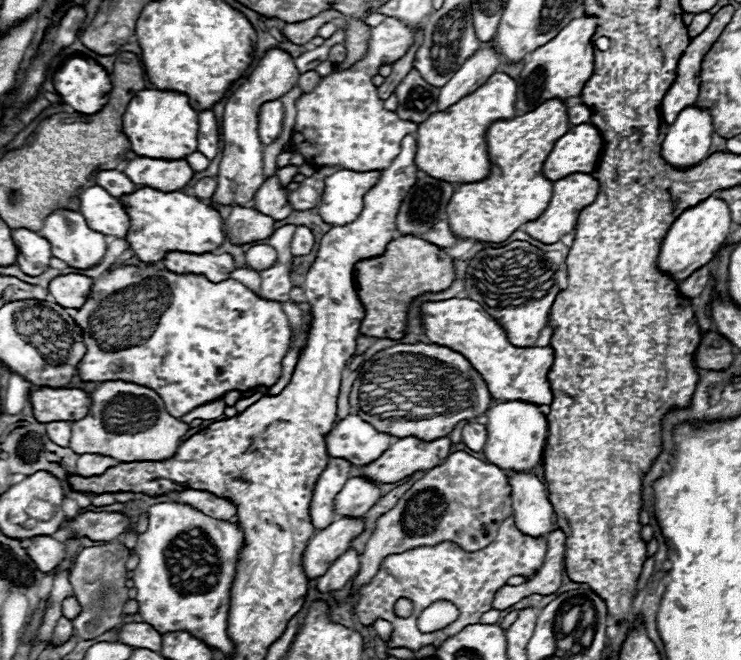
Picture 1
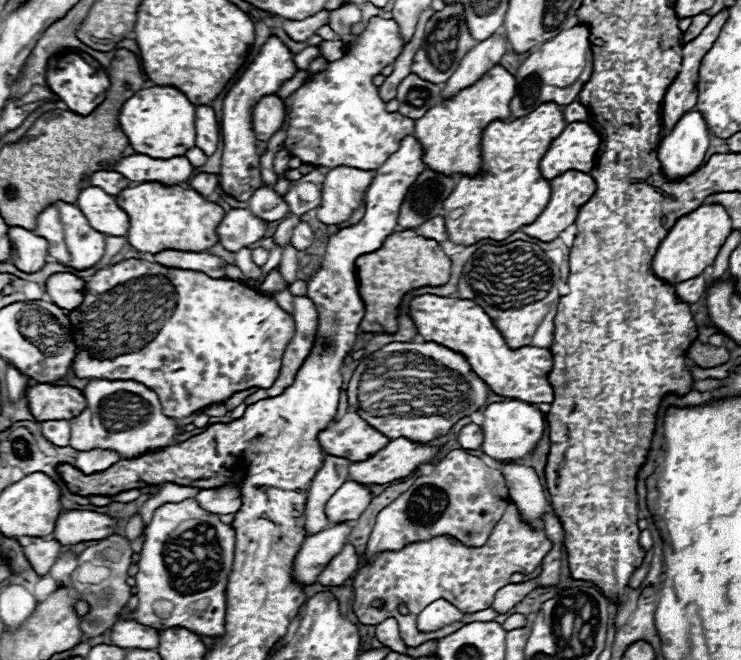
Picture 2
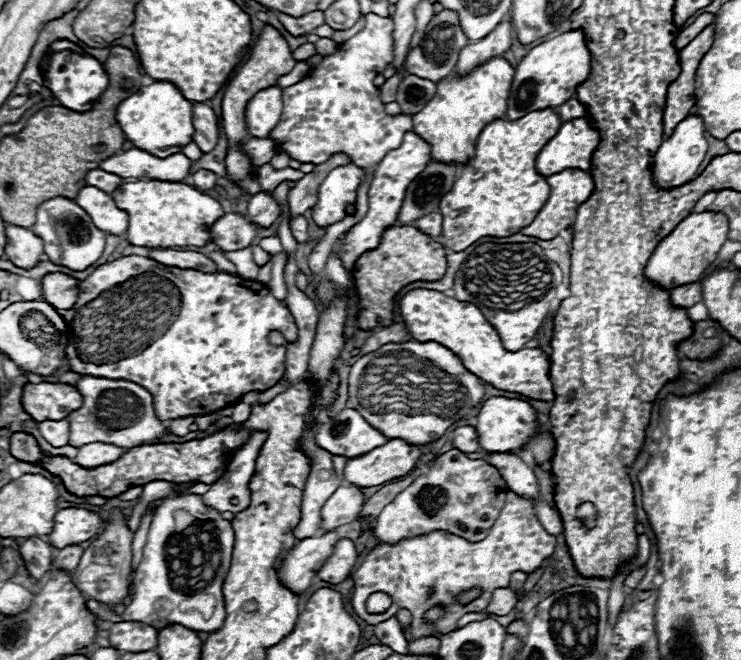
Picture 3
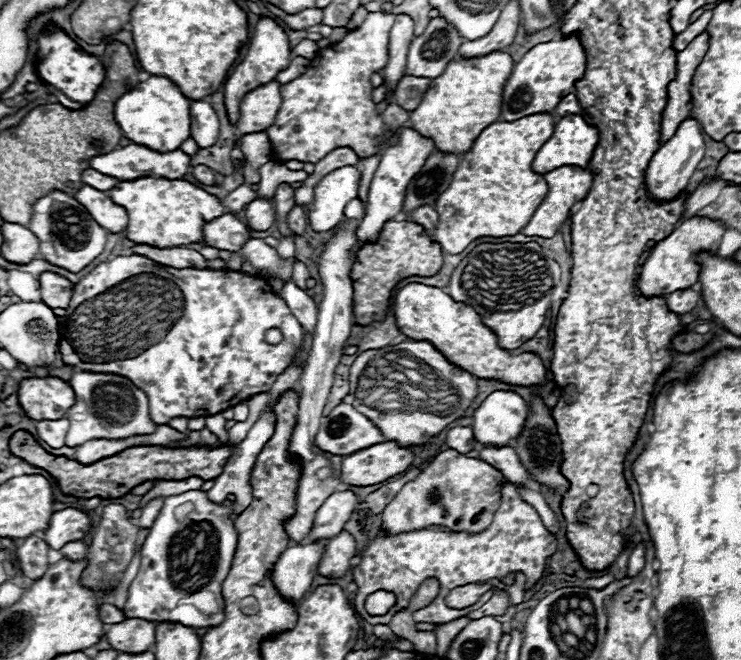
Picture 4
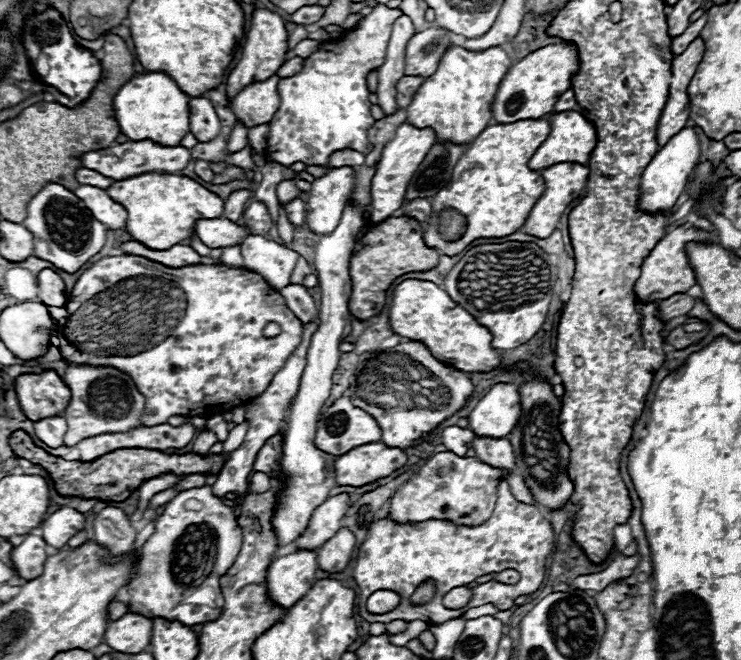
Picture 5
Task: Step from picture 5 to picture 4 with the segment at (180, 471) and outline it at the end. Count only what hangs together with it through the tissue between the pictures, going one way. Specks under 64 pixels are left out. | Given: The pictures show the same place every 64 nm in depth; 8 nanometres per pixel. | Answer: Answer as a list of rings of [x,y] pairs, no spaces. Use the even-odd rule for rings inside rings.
[[[18,430],[10,438],[10,450],[16,458],[24,458],[24,462],[32,466],[40,466],[50,472],[60,484],[64,494],[72,494],[76,498],[120,498],[126,496],[134,486],[144,484],[148,480],[186,480],[198,476],[202,480],[214,480],[220,476],[230,458],[231,450],[222,450],[220,446],[188,446],[188,448],[166,448],[166,446],[132,446],[124,452],[94,462],[92,466],[78,464],[76,460],[68,460],[66,456],[52,456],[34,440],[30,432]]]

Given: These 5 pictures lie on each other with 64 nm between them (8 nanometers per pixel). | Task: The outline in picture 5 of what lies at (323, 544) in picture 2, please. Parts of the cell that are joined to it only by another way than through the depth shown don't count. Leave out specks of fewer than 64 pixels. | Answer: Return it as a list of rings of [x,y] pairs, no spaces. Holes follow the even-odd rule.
[[[294,550],[270,564],[266,582],[268,594],[276,604],[290,608],[312,588],[318,570],[316,554],[318,550]]]

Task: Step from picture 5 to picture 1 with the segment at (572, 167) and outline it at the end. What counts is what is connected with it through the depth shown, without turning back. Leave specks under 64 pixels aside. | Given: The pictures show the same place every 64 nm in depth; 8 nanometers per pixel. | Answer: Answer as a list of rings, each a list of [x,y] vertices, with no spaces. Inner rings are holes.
[[[570,174],[568,178],[556,180],[554,182],[554,190],[552,190],[552,200],[548,204],[548,208],[544,210],[544,214],[532,222],[526,222],[520,226],[522,232],[526,232],[528,236],[532,236],[534,240],[540,240],[544,244],[554,244],[558,242],[562,236],[566,236],[568,232],[574,230],[576,220],[580,216],[580,212],[590,206],[598,196],[598,180],[592,178],[590,174]]]

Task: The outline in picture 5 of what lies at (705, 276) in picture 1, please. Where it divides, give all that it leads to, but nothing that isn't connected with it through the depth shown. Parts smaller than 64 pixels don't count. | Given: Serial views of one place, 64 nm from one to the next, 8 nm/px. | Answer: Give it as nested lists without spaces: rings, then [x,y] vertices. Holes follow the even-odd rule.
[[[686,292],[684,294],[674,294],[674,296],[660,302],[660,316],[666,322],[676,318],[676,316],[684,316],[694,308],[694,302],[696,300],[692,296],[688,296]]]

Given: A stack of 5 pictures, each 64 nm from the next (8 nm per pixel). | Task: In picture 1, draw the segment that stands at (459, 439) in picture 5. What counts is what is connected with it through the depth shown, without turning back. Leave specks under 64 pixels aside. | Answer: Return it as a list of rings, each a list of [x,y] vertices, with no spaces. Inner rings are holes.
[[[466,424],[464,430],[462,430],[462,442],[474,450],[474,452],[480,452],[486,444],[486,426],[484,424]]]

